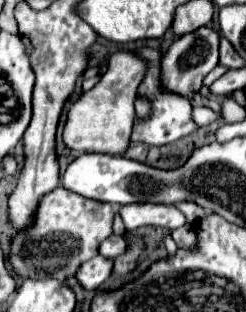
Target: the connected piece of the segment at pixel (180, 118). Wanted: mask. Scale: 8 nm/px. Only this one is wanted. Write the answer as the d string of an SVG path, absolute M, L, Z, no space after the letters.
M141 48L141 50L135 50L135 52L149 60L149 70L147 70L147 76L145 76L143 84L139 86L139 94L145 94L145 96L153 98L153 116L149 116L149 120L143 120L143 122L135 120L131 140L133 142L145 142L145 144L151 144L151 146L163 146L163 144L175 142L175 140L195 132L199 126L193 122L189 100L185 100L185 98L181 98L177 94L169 94L169 92L161 90L161 86L159 86L161 84L161 80L159 80L159 60L161 60L159 50Z

